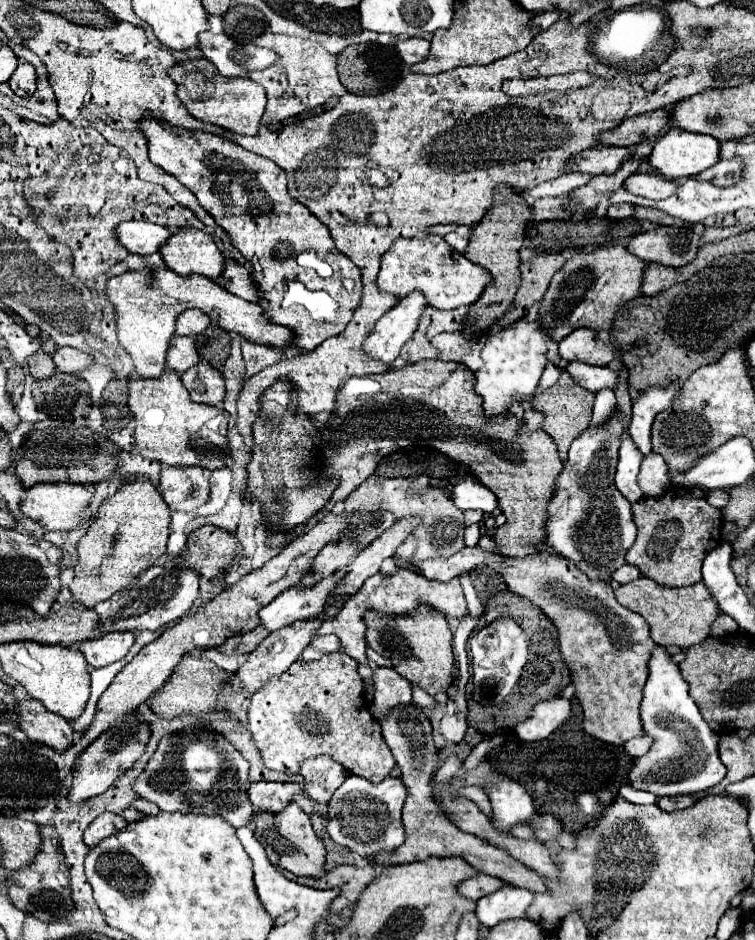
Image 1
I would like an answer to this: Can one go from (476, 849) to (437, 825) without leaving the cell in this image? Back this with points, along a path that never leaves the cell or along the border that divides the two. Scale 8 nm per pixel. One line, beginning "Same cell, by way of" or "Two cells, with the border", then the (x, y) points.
Same cell, by way of (457, 837)

